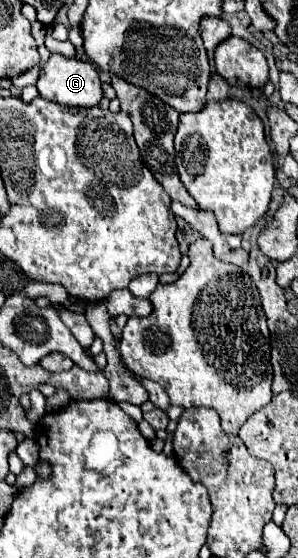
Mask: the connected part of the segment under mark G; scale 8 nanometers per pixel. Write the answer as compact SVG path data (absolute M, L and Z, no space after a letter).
M51 54L47 64L41 68L37 90L39 90L41 98L47 98L47 100L63 104L63 106L91 108L91 106L97 106L103 98L101 80L99 80L99 72L95 68L95 64L83 62L77 58L65 58L61 54Z

